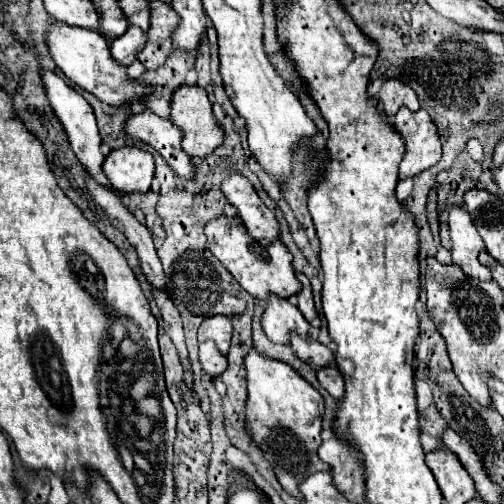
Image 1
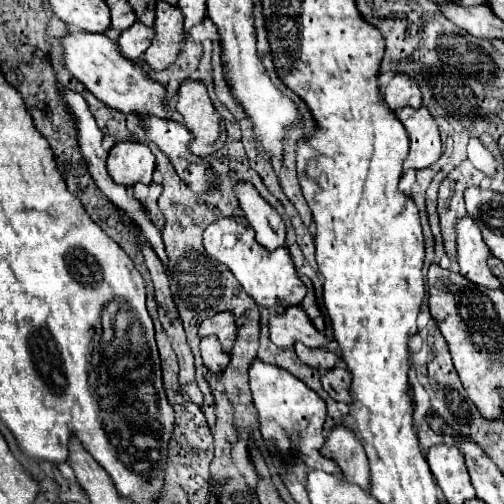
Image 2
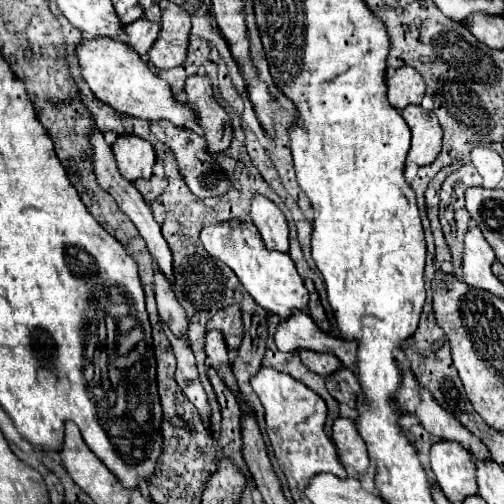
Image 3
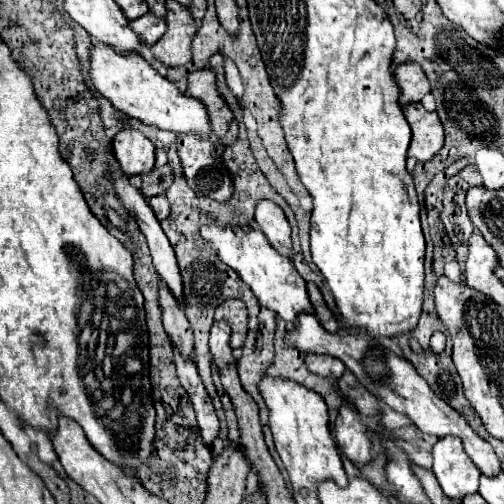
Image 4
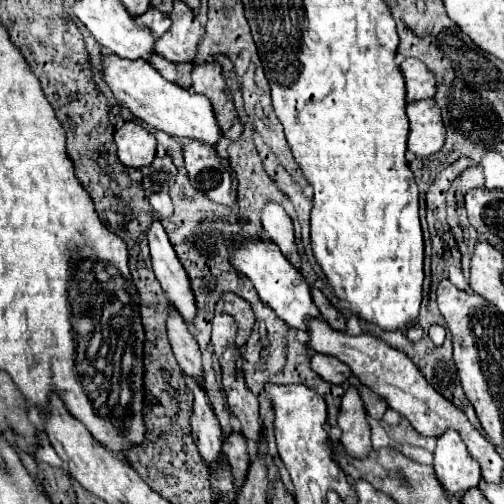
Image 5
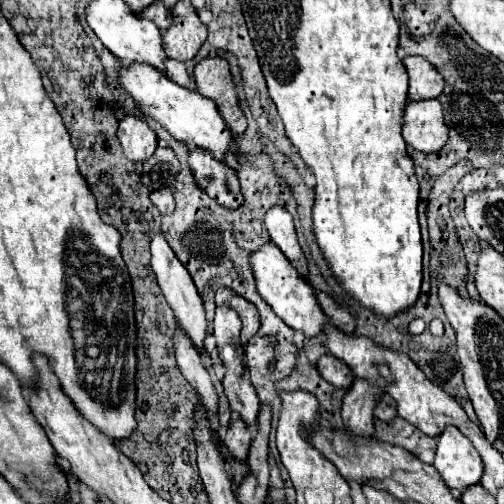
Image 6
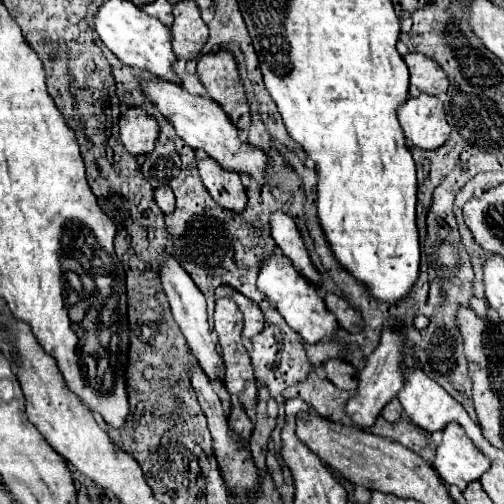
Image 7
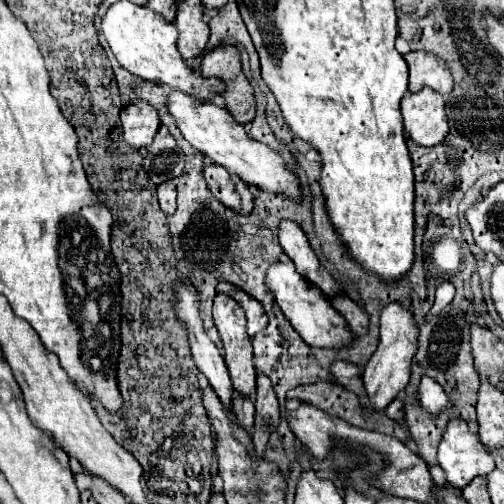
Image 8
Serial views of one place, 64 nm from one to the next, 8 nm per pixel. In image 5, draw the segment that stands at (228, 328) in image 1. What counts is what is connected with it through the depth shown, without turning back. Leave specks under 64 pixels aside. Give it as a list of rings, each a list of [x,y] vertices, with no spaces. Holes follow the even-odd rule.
[[[224,292],[222,298],[216,302],[216,312],[226,312],[226,314],[234,316],[234,320],[238,322],[236,346],[242,348],[248,342],[248,336],[250,336],[252,326],[256,322],[252,306],[244,298],[240,298],[236,294],[230,294],[230,292]]]

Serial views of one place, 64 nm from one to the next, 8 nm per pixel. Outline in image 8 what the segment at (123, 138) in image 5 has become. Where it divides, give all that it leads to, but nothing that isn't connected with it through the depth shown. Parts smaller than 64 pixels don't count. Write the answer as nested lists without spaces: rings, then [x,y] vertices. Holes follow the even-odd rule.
[[[134,100],[126,104],[120,112],[124,140],[132,148],[144,148],[152,144],[152,138],[160,126],[158,112],[146,100]]]

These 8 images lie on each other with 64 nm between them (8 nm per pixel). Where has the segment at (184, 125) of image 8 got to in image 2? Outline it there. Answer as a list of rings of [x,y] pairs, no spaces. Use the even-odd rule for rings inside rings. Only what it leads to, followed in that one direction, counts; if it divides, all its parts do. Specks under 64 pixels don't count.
[[[70,32],[62,40],[64,46],[64,64],[66,68],[106,106],[120,112],[134,112],[140,116],[160,116],[172,118],[166,110],[166,88],[152,80],[136,62],[128,60],[114,40],[106,34],[90,34],[90,32]]]

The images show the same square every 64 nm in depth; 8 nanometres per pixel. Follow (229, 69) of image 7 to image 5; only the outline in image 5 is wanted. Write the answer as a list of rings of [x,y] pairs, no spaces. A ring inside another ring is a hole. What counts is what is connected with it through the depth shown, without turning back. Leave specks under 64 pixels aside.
[[[206,62],[206,64],[194,66],[192,90],[196,94],[204,94],[210,98],[222,134],[230,140],[238,140],[244,130],[244,124],[240,122],[240,118],[236,114],[234,100],[230,96],[230,88],[226,86],[226,82],[222,78],[222,66],[216,62]]]

